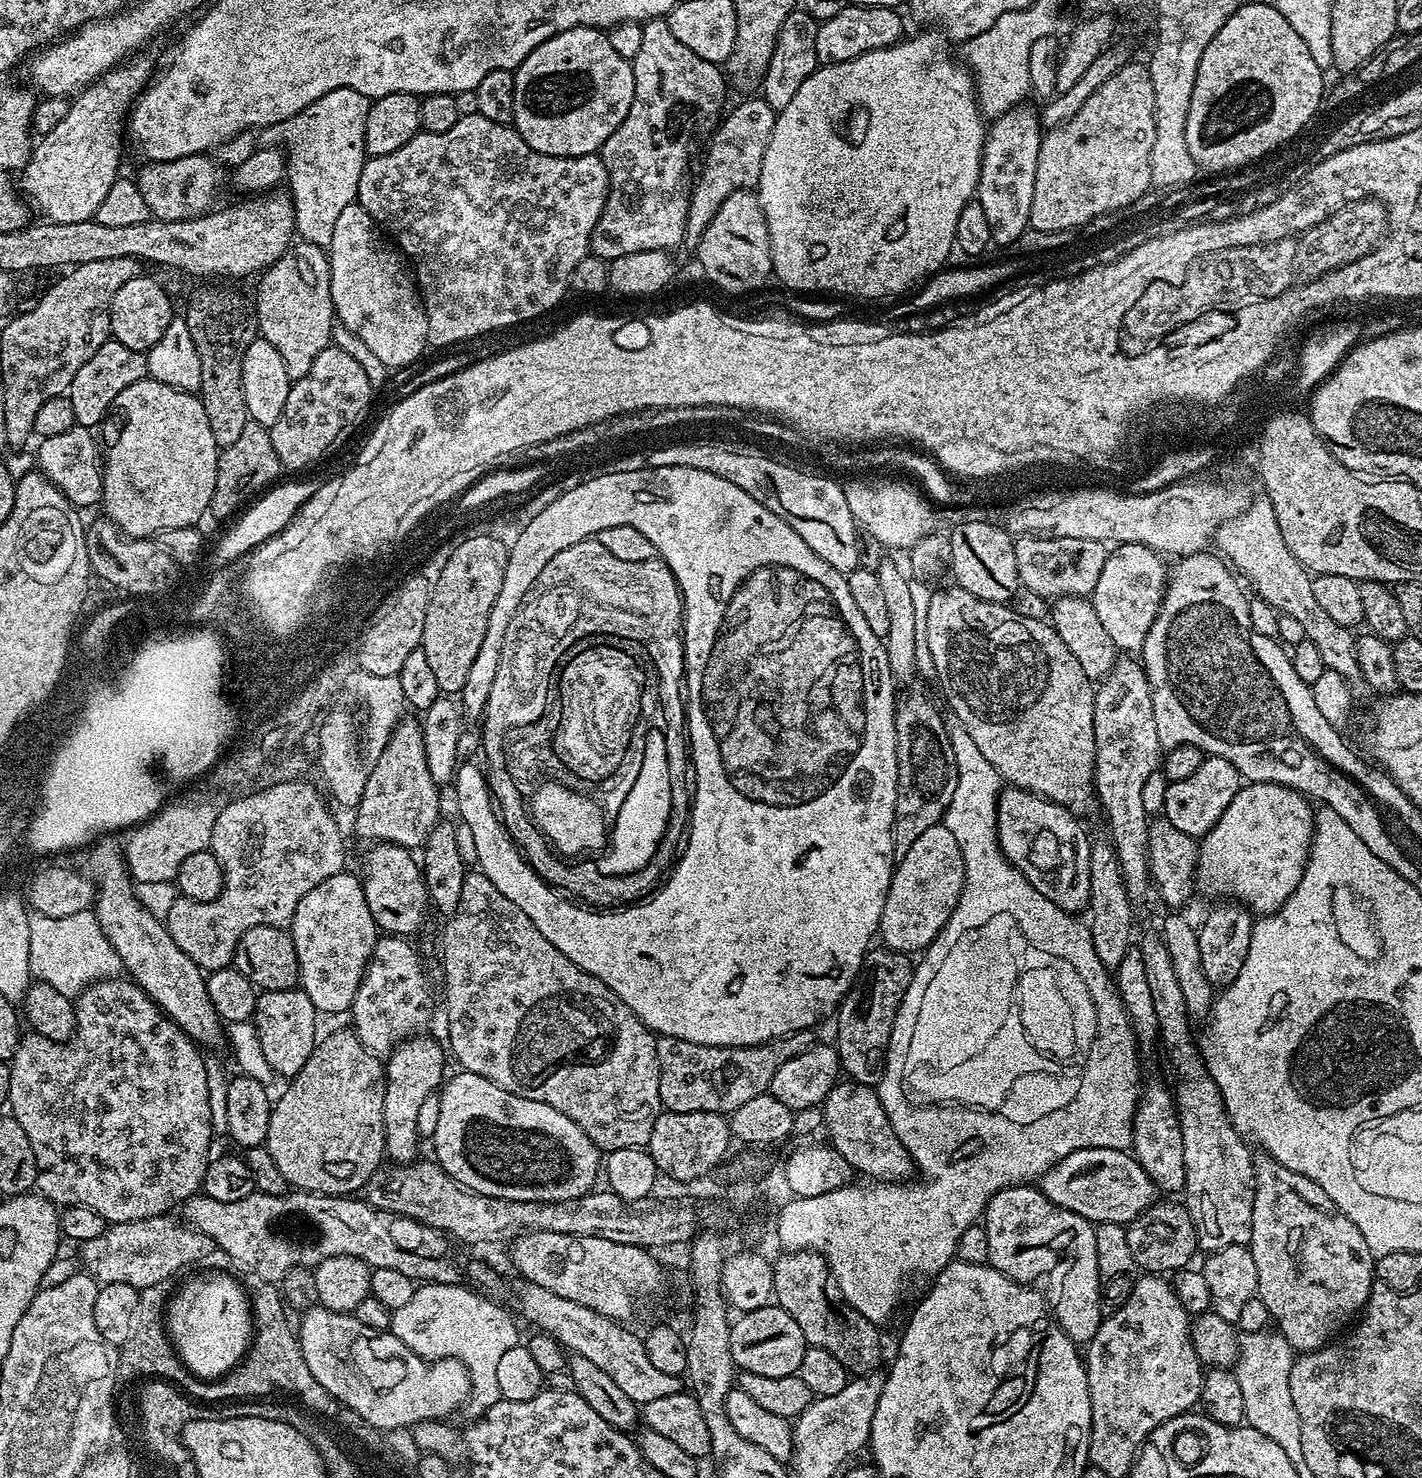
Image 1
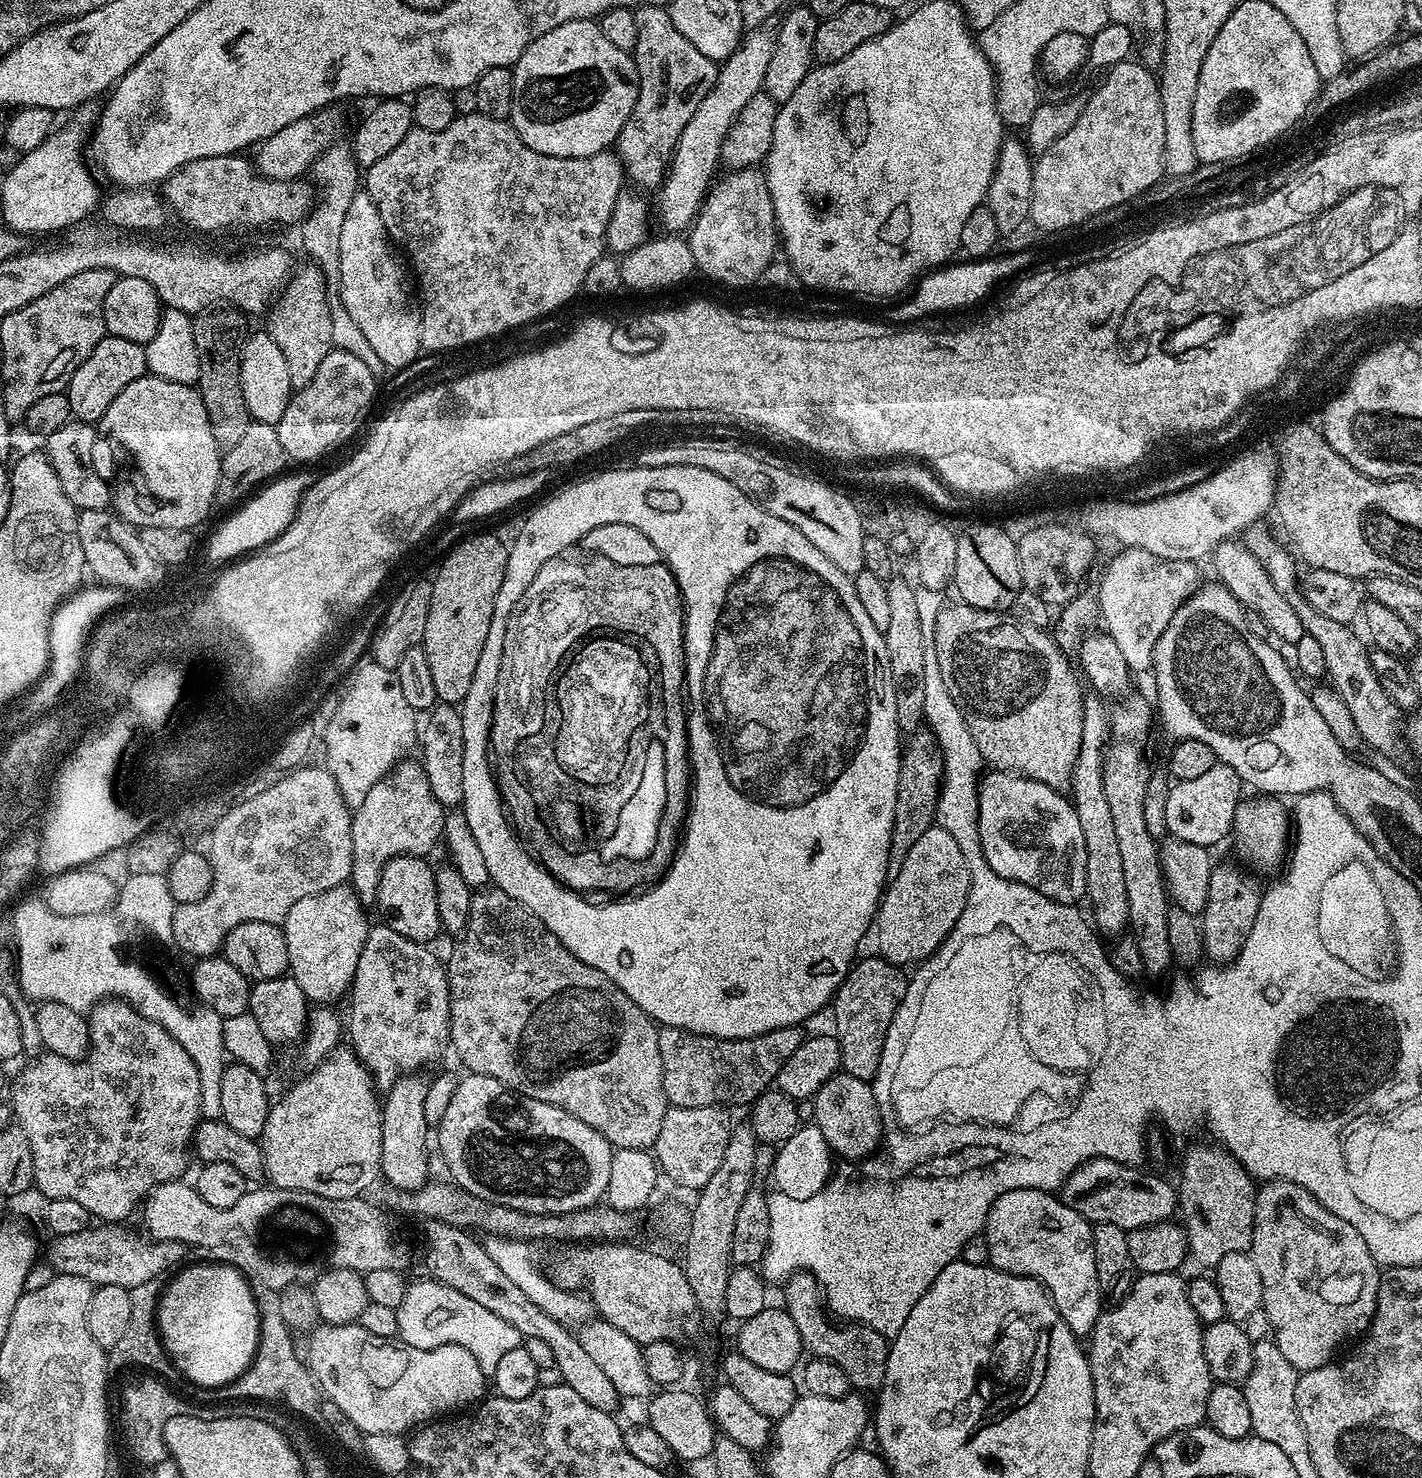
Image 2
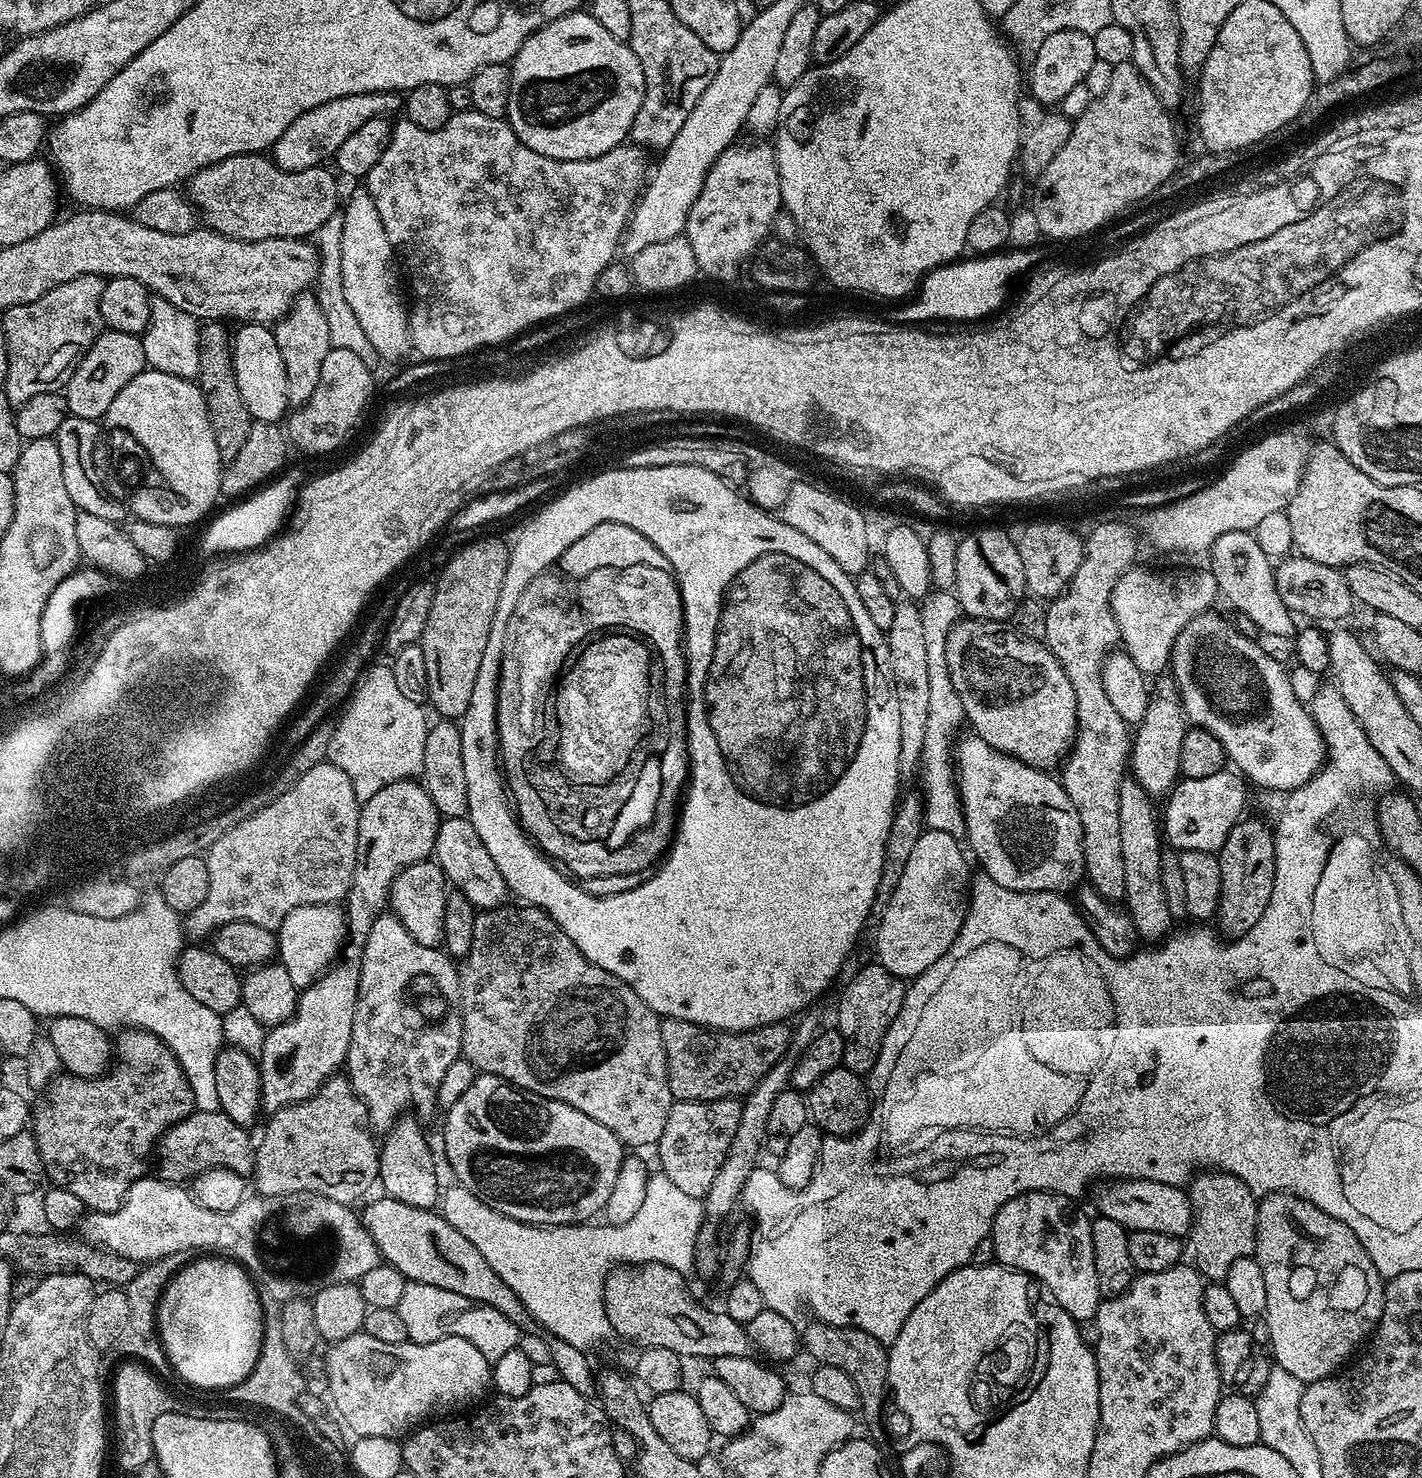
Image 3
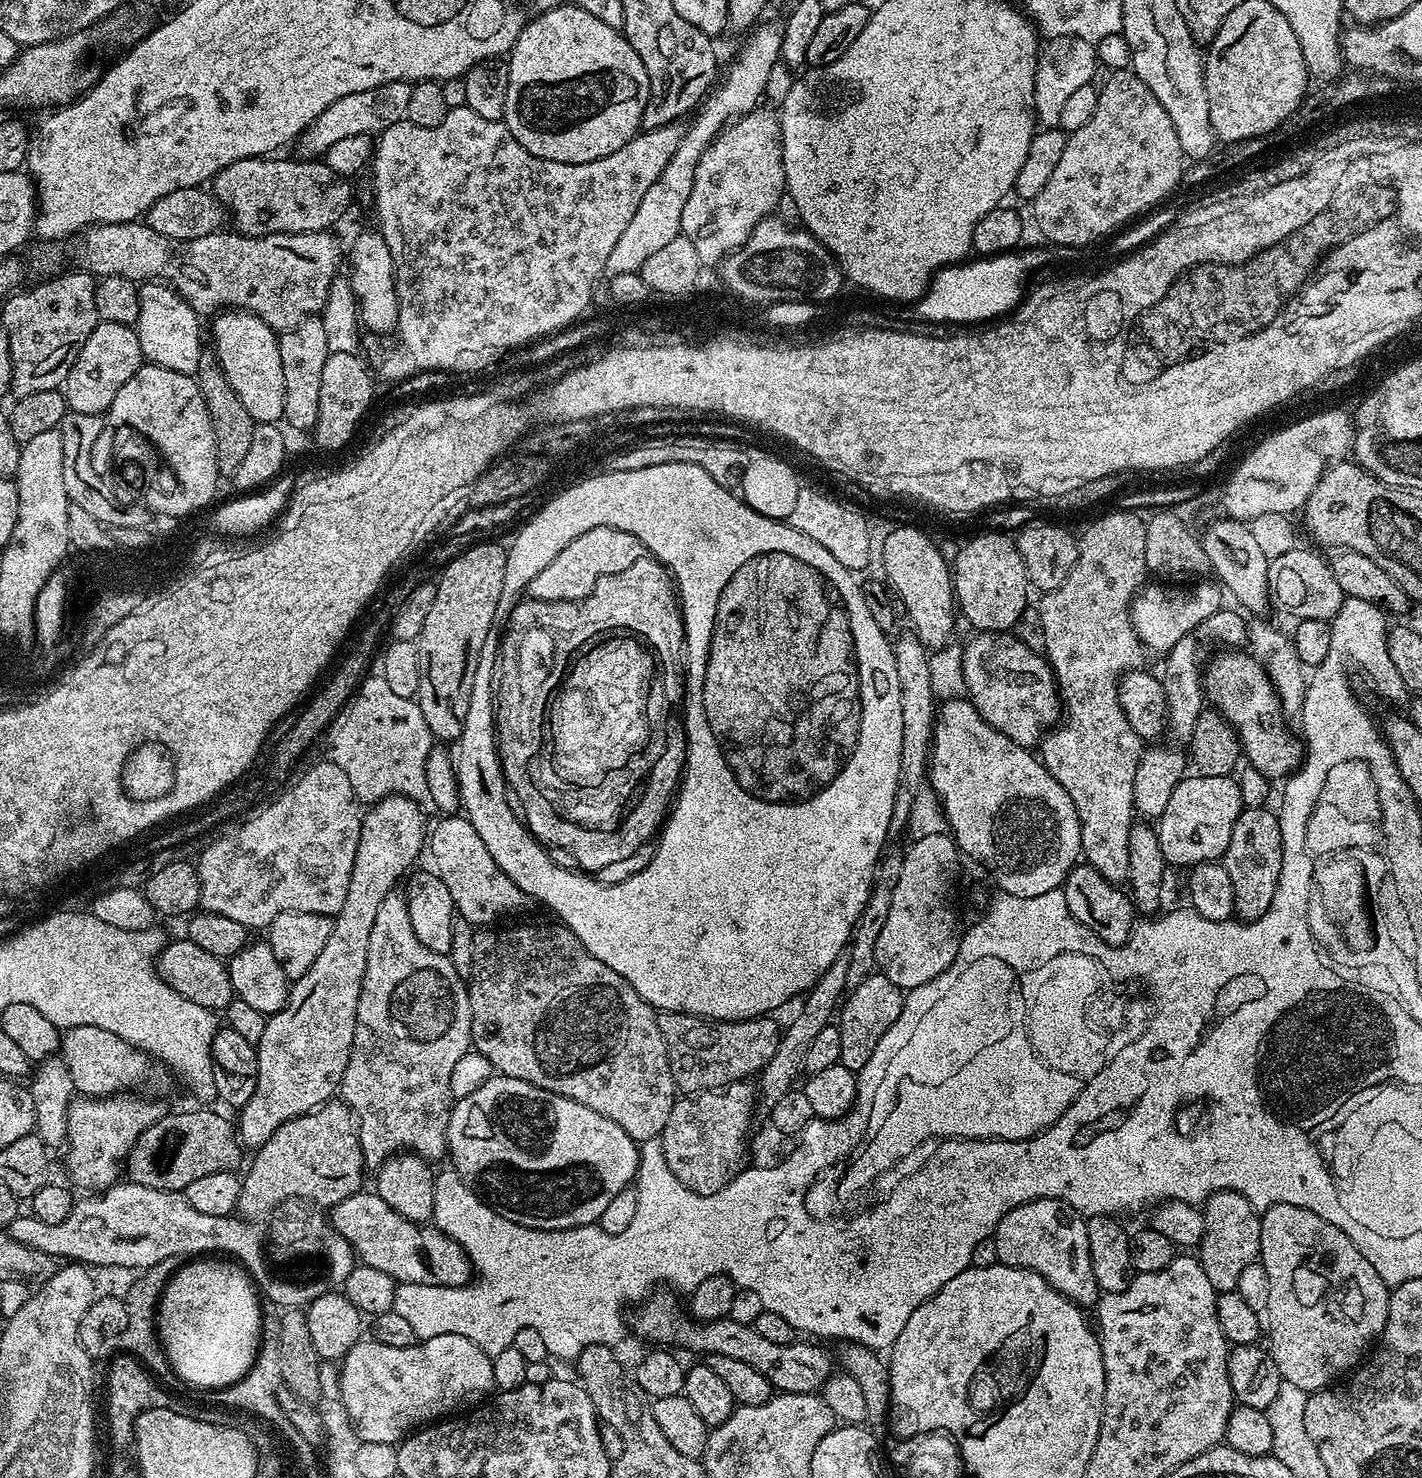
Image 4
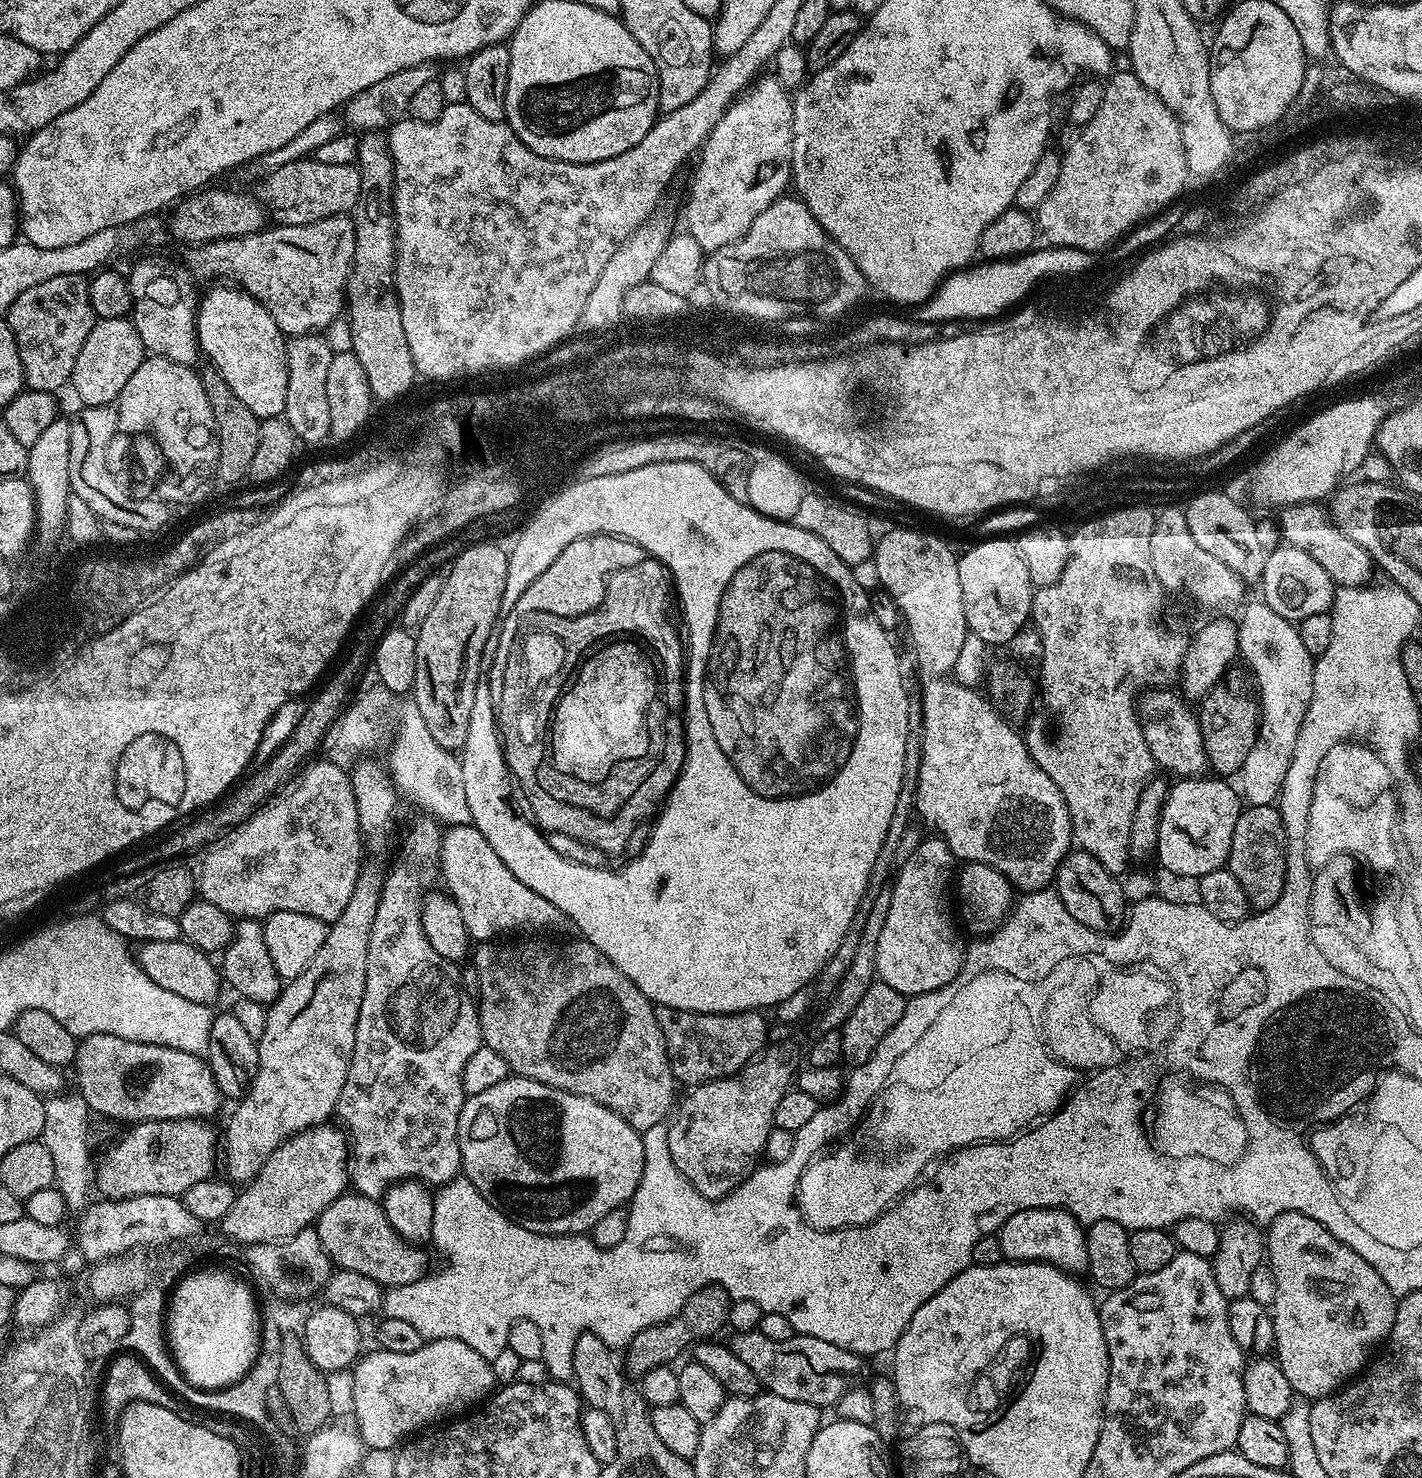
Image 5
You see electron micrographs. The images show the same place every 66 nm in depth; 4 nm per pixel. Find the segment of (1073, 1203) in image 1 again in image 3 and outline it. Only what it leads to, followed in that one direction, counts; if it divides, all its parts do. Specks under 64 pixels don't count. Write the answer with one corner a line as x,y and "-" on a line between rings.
1105,1179
1097,1183
1096,1212
1106,1218
1114,1218
1129,1232
1154,1230
1157,1234
1187,1237
1192,1230
1192,1197
1181,1185
1163,1184
1153,1180

